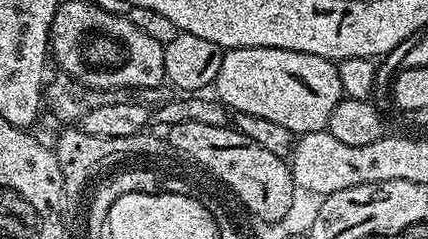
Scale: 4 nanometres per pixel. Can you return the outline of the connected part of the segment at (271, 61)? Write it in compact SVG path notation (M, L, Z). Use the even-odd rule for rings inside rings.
M270 46L226 49L223 64L219 64L216 90L216 97L230 111L263 116L263 120L283 124L294 136L326 129L335 104L343 97L339 72L330 59Z

